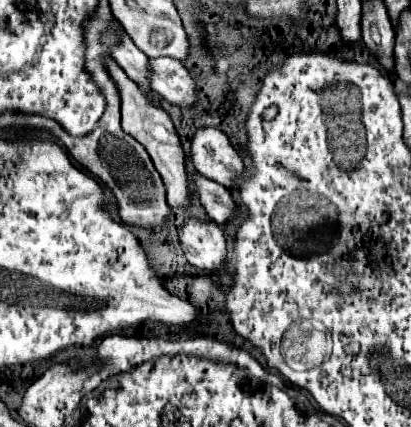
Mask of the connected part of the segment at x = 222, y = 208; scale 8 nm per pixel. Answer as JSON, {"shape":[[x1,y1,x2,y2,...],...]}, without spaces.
{"shape":[[199,173,193,175,193,185,195,185,195,193,199,197,199,203,203,205,203,209,215,223,221,225,233,215,235,203,231,199,229,189,225,189,223,185,219,185,213,179,207,179]]}

